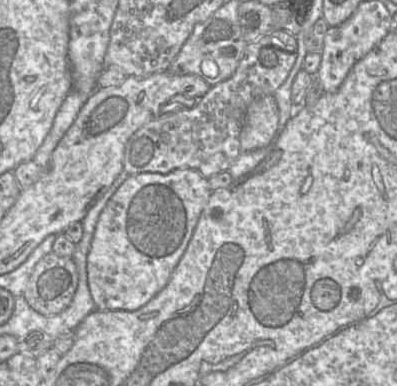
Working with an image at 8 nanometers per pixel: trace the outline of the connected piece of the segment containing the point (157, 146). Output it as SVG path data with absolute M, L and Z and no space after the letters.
M275 29L248 43L230 78L210 87L193 107L151 120L128 139L124 153L124 170L129 175L145 172L167 174L175 169L187 168L206 179L227 171L241 154L240 133L248 106L257 98L273 95L286 80L296 58L296 36L282 29Z

